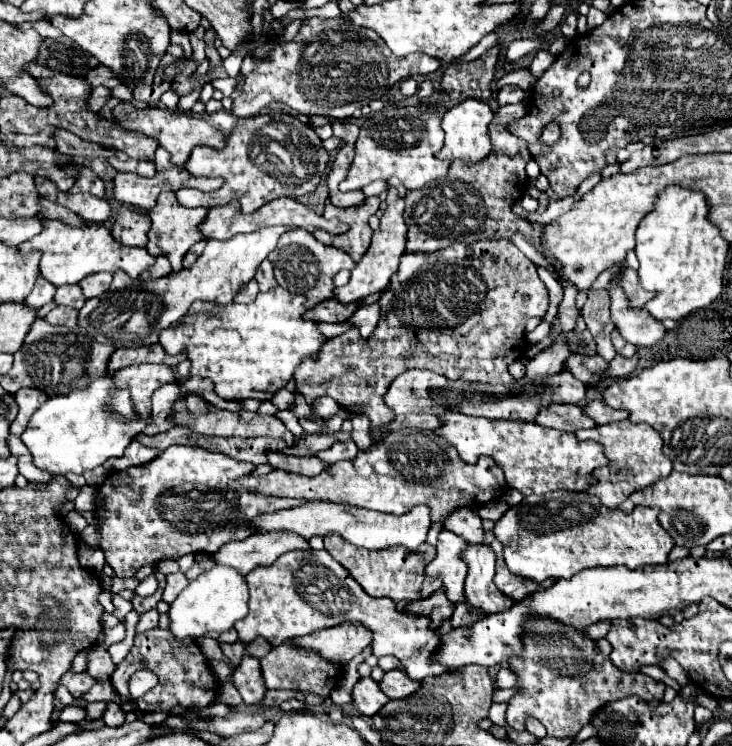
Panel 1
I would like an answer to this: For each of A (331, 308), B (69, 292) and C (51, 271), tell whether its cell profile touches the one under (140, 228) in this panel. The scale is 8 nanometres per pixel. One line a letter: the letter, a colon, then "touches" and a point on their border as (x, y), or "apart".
A: apart
B: apart
C: touches (121, 242)

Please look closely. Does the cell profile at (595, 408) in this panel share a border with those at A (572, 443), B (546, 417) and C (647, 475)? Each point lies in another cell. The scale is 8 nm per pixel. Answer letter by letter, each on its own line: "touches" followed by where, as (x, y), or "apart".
A: apart
B: touches (589, 416)
C: touches (612, 422)

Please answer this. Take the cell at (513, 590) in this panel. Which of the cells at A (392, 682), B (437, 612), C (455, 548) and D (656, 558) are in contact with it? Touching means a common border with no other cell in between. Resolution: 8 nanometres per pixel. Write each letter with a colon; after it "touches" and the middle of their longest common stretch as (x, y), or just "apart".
A: apart
B: apart
C: apart
D: touches (508, 566)

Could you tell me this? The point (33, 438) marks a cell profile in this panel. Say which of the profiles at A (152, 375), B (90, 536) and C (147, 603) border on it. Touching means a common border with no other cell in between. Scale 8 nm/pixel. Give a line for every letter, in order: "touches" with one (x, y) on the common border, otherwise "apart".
A: touches (129, 395)
B: apart
C: apart

